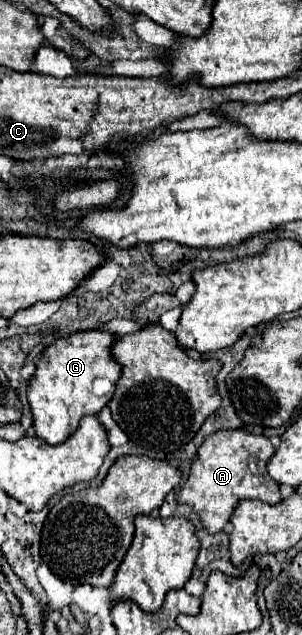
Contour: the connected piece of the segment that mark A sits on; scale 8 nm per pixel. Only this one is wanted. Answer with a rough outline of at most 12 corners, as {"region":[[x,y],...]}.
{"region":[[244,429],[204,439],[176,501],[208,533],[240,499],[282,501],[268,437]]}

